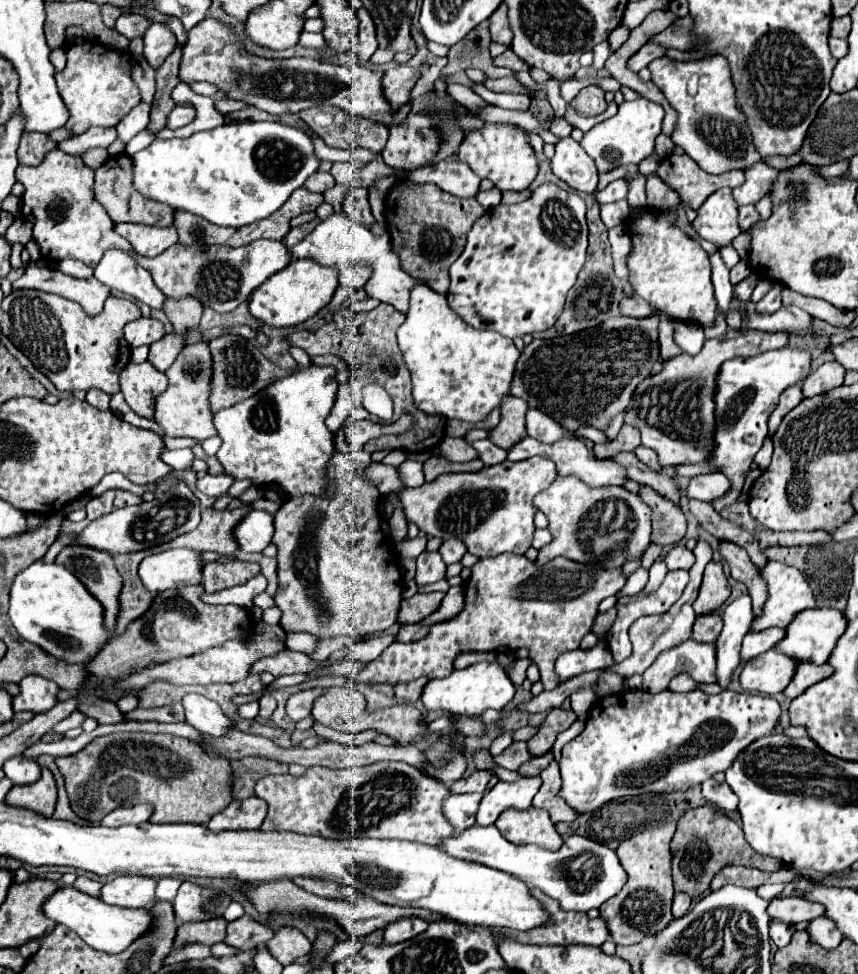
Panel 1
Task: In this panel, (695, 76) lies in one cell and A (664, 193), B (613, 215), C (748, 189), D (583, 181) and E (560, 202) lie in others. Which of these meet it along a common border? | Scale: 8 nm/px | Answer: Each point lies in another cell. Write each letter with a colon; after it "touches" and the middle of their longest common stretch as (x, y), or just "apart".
A: apart
B: apart
C: touches (751, 165)
D: apart
E: apart

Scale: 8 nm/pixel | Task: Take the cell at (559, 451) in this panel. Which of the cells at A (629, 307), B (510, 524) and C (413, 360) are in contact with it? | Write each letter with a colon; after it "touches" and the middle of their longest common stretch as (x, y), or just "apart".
A: apart
B: touches (537, 455)
C: apart

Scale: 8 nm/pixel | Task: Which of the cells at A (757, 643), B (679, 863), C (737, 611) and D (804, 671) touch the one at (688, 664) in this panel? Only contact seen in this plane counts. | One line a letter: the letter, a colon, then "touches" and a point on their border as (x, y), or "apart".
A: apart
B: apart
C: touches (715, 662)
D: apart

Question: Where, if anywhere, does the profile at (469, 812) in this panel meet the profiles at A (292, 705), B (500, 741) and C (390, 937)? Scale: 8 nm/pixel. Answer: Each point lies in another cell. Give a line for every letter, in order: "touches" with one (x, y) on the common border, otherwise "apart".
A: apart
B: apart
C: apart

